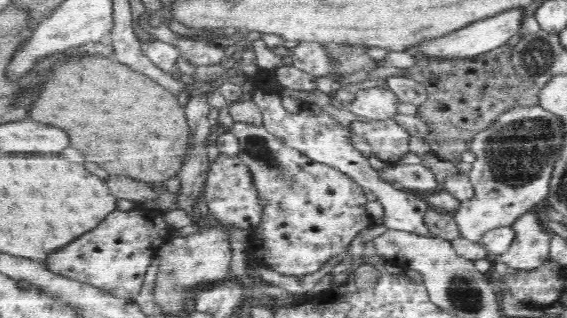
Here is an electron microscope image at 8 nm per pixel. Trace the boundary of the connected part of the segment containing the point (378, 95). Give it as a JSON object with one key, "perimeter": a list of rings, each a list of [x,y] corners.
{"perimeter":[[[381,87],[366,88],[358,90],[354,94],[354,100],[349,105],[341,105],[332,101],[331,107],[336,109],[347,109],[354,113],[370,119],[388,119],[397,113],[397,103],[400,100],[390,89]]]}

